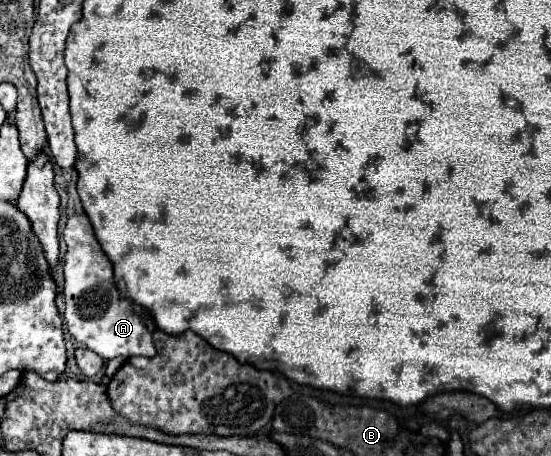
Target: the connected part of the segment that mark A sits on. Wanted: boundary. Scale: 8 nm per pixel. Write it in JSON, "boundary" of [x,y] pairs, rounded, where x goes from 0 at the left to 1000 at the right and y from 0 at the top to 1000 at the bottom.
{"boundary":[[[154,469],[129,474],[114,504],[114,526],[122,535],[114,601],[118,601],[118,702],[125,732],[154,763],[176,772],[183,785],[238,785],[238,781],[267,781],[281,776],[278,732],[267,715],[270,689],[263,675],[238,658],[223,658],[209,614],[205,614],[205,579],[183,548],[165,487]]]}

